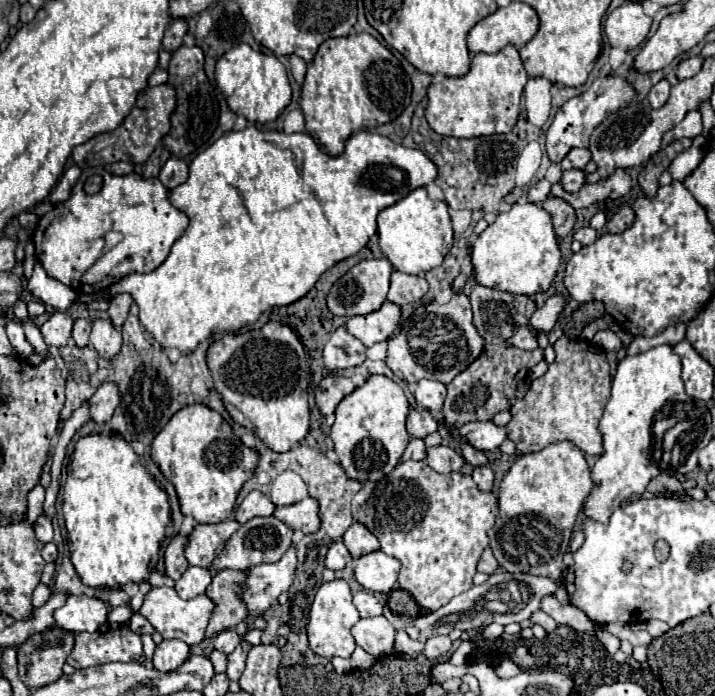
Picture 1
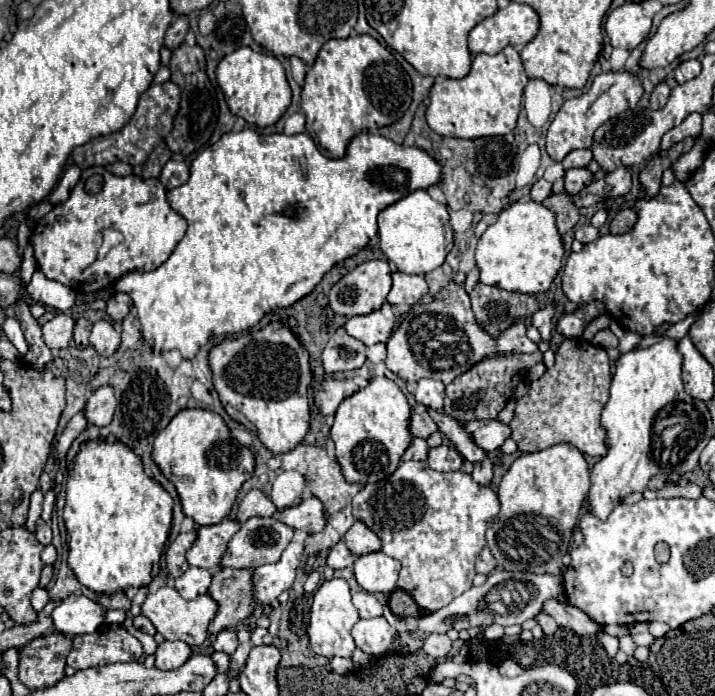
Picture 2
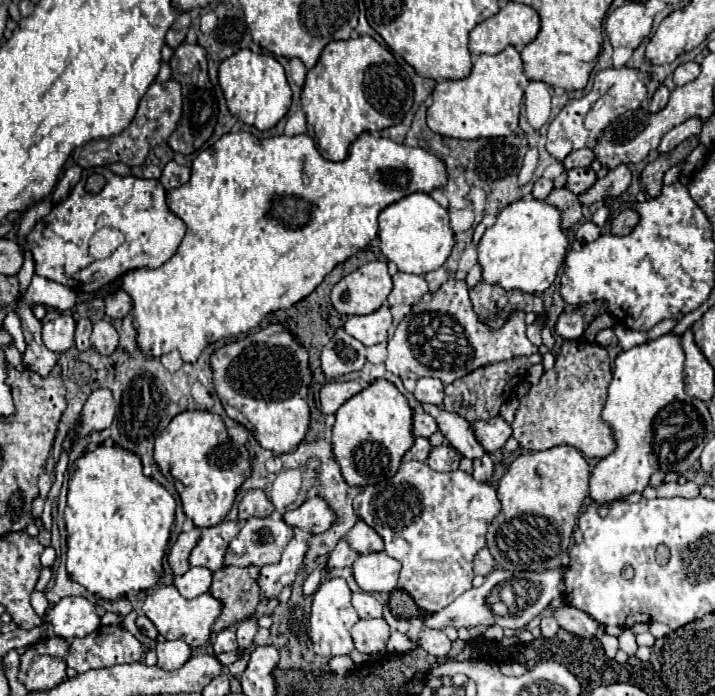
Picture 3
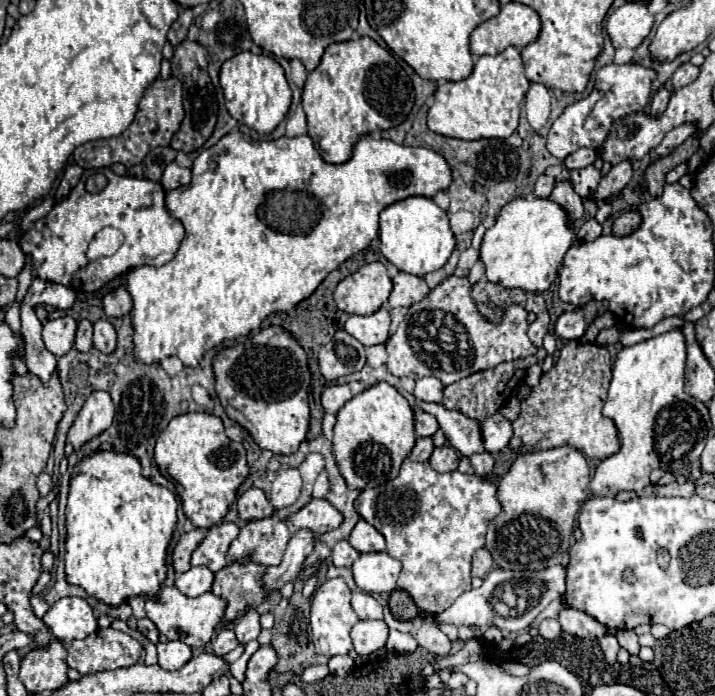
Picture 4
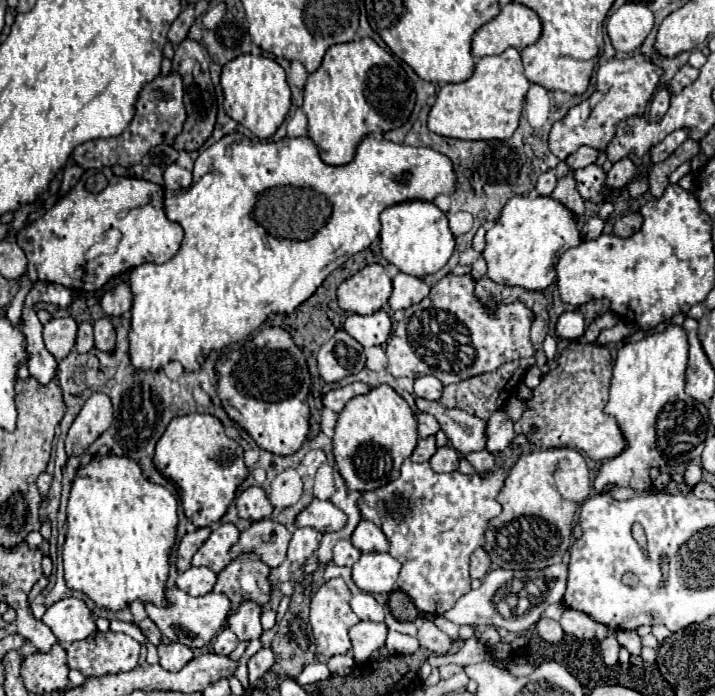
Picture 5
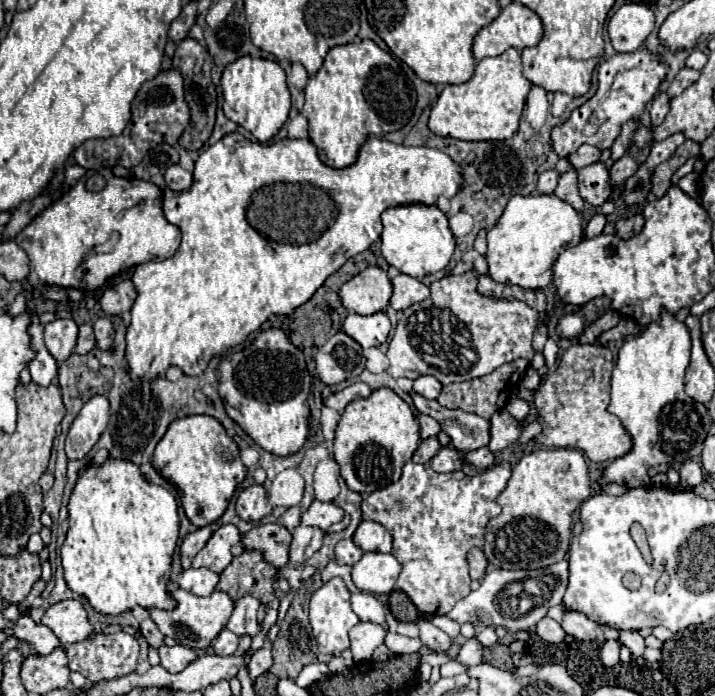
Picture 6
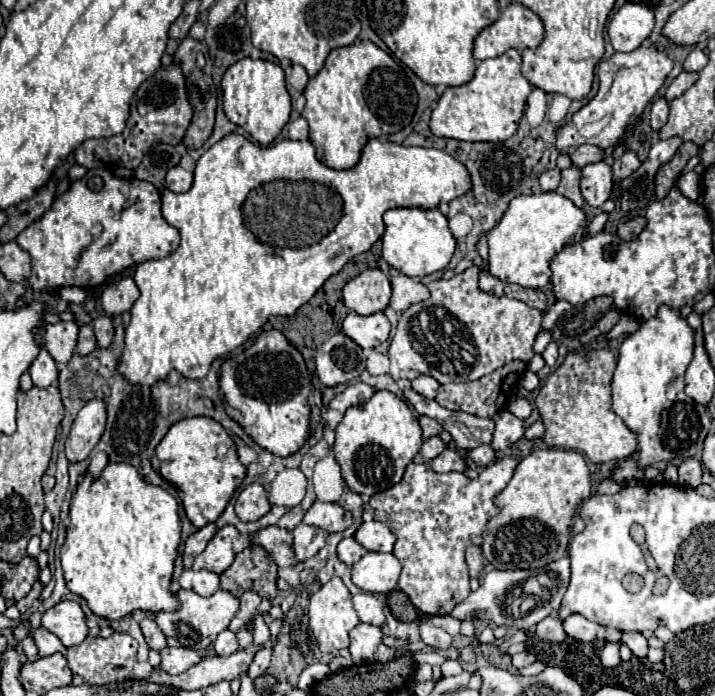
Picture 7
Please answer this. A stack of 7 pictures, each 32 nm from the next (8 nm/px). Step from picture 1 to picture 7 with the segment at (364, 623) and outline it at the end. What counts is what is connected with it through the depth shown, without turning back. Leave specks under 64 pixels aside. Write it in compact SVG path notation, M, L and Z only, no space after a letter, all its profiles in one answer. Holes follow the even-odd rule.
M358 624L350 632L350 660L352 664L364 664L374 660L374 652L382 642L382 630L372 624Z

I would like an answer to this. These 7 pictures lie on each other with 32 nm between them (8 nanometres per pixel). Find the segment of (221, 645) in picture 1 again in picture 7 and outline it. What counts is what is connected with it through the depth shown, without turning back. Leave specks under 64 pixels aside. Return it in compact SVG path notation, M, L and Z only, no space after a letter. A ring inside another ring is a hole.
M230 630L220 632L220 636L214 642L214 650L216 650L218 656L230 656L232 652L236 652L238 650L238 640L236 640L234 632L230 632Z

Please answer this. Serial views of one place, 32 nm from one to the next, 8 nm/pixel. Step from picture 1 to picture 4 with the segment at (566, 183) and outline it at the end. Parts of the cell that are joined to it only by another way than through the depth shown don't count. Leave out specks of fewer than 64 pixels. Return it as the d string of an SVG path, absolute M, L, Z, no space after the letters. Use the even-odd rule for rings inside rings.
M588 166L588 168L580 168L580 170L572 170L570 172L570 180L574 184L574 190L582 196L582 198L590 198L596 194L598 184L602 180L602 174L598 168Z

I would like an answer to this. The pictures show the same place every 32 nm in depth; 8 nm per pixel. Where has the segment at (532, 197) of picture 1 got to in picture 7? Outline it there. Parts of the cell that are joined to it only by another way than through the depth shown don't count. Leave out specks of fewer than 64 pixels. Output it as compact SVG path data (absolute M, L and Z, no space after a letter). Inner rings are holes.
M554 168L554 170L546 170L542 176L540 176L540 188L544 192L550 192L550 190L556 190L558 184L560 184L560 170Z

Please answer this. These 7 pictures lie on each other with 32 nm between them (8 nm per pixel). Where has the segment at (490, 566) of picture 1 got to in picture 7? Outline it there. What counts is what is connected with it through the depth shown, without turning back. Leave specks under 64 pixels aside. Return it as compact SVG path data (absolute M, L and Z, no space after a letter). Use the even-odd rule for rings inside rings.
M476 546L466 548L466 564L468 564L470 576L480 576L480 572L484 568L484 558L482 558L480 548L476 548Z

